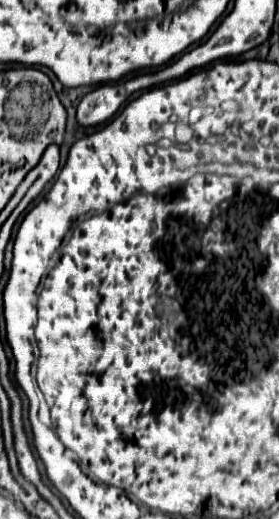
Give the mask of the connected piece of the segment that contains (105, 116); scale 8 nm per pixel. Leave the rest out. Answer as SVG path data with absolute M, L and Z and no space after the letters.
M122 81L116 85L100 85L86 93L78 105L78 123L84 127L98 125L116 115L122 107Z

